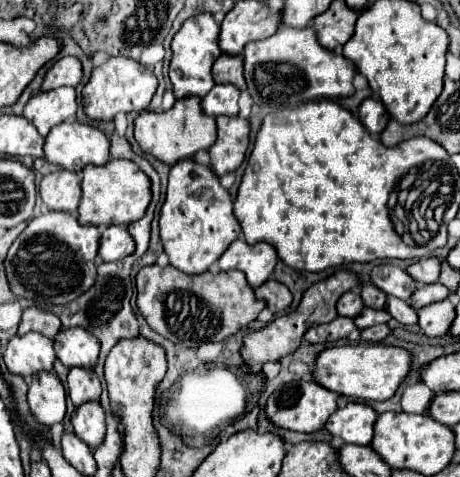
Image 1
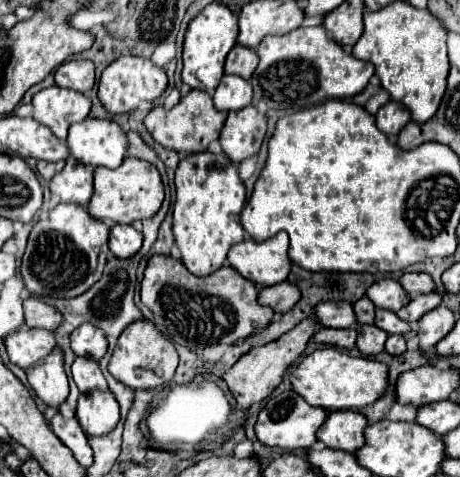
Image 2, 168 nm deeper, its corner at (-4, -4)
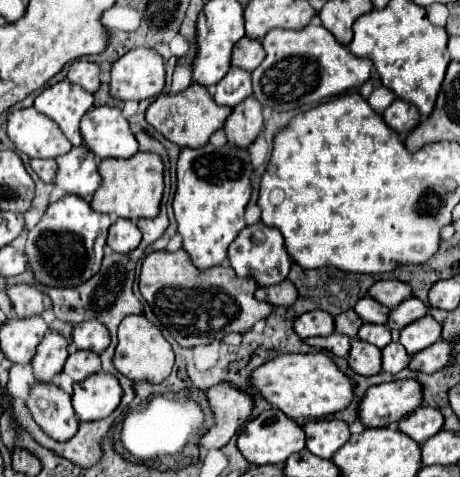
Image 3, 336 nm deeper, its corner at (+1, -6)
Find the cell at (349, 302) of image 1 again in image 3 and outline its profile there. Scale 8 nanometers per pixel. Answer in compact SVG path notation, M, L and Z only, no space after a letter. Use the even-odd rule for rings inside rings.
M312 310L296 318L294 330L300 338L328 336L334 332L334 318L324 310Z

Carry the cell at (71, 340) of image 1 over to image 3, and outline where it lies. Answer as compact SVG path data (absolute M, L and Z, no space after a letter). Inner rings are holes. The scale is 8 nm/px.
M82 322L74 326L72 342L78 350L92 350L96 354L102 354L110 344L110 334L100 322Z

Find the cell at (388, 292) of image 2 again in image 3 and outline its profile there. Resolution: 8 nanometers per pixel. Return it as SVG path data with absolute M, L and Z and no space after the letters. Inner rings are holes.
M364 296L356 302L354 306L354 312L364 320L364 322L378 322L378 324L386 324L388 320L388 314L390 314L390 308L380 304L378 300L370 298L370 296Z

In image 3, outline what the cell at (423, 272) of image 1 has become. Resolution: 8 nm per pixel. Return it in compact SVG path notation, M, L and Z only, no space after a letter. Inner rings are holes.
M380 280L368 290L368 296L376 298L380 304L394 308L402 300L412 298L412 286L406 282L400 282L400 280Z

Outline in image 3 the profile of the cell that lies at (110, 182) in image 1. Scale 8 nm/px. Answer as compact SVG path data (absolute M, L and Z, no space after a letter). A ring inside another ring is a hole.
M136 152L132 158L120 160L120 158L108 158L102 160L100 166L102 184L94 192L94 198L90 202L94 212L114 214L118 218L128 220L140 220L140 218L154 218L160 210L164 180L162 180L162 160L156 154L150 152Z

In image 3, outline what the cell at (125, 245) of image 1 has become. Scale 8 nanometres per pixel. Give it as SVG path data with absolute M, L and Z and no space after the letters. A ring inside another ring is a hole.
M118 218L112 226L110 226L110 232L108 232L108 246L118 252L118 254L128 254L132 250L138 248L142 236L140 236L140 230L136 228L136 224L132 220L124 220L124 218Z

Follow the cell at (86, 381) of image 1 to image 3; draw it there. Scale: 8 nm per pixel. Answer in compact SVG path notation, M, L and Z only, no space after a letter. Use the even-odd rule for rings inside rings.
M76 350L74 354L68 356L64 364L64 372L72 376L74 382L84 382L92 374L100 372L100 358L90 350Z

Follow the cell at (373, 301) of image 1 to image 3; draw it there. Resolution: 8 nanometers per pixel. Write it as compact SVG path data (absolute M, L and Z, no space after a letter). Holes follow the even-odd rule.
M350 308L350 310L342 312L342 314L338 314L338 316L334 318L334 324L336 324L336 332L354 338L354 336L358 334L360 326L362 326L362 320L360 320L360 316L356 316L354 310Z

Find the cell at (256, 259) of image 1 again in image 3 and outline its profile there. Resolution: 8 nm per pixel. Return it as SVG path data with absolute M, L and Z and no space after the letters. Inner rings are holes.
M262 222L246 226L238 234L238 238L228 248L228 260L238 278L252 278L258 286L272 286L286 280L290 272L290 264L292 264L284 250L284 240L280 230L268 228Z

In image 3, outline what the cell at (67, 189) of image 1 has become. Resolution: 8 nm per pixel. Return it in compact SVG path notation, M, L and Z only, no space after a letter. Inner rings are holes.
M78 146L60 156L56 162L58 172L54 178L54 186L62 188L66 194L82 196L89 203L94 190L100 186L100 174L94 154L88 154L88 150Z

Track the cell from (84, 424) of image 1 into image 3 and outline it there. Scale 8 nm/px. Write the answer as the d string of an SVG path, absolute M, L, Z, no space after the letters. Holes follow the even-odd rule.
M94 374L92 378L74 384L72 406L80 422L94 422L110 416L120 404L122 388L112 374Z

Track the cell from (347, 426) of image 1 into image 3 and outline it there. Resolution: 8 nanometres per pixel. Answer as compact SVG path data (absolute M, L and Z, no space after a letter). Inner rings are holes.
M316 420L304 424L306 432L306 448L320 456L320 458L332 458L334 452L344 446L350 438L350 428L344 420Z

